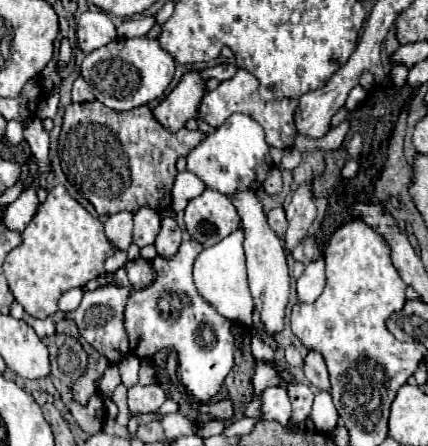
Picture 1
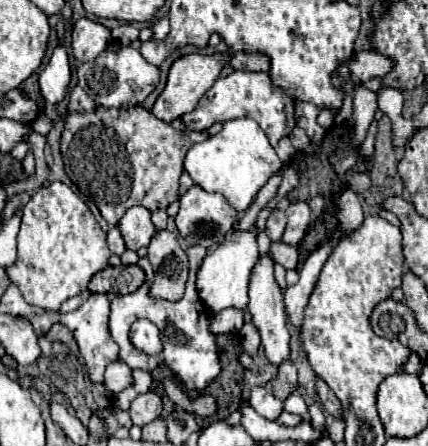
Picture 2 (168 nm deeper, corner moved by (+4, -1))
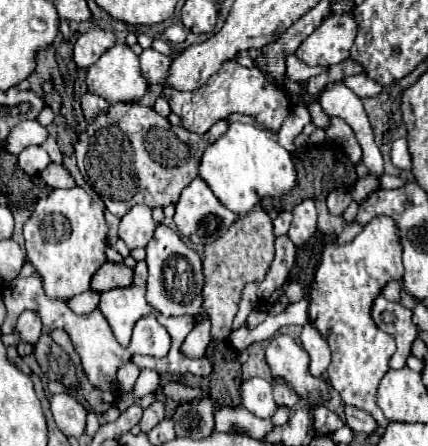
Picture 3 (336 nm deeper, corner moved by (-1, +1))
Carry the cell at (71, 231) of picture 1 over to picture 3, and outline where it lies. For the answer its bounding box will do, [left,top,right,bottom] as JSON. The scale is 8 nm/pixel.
[23,187,107,301]

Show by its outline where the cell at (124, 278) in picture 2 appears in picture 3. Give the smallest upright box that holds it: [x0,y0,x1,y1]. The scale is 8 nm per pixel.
[91,263,133,293]

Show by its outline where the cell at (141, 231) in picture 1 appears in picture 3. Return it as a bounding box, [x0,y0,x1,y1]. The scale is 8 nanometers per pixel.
[119,205,157,249]

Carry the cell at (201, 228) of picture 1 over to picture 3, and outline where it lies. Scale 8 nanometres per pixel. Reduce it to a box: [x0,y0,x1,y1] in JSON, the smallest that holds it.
[173,177,237,245]

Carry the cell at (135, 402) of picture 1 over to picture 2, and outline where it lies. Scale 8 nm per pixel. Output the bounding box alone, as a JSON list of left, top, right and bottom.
[128,391,162,427]

